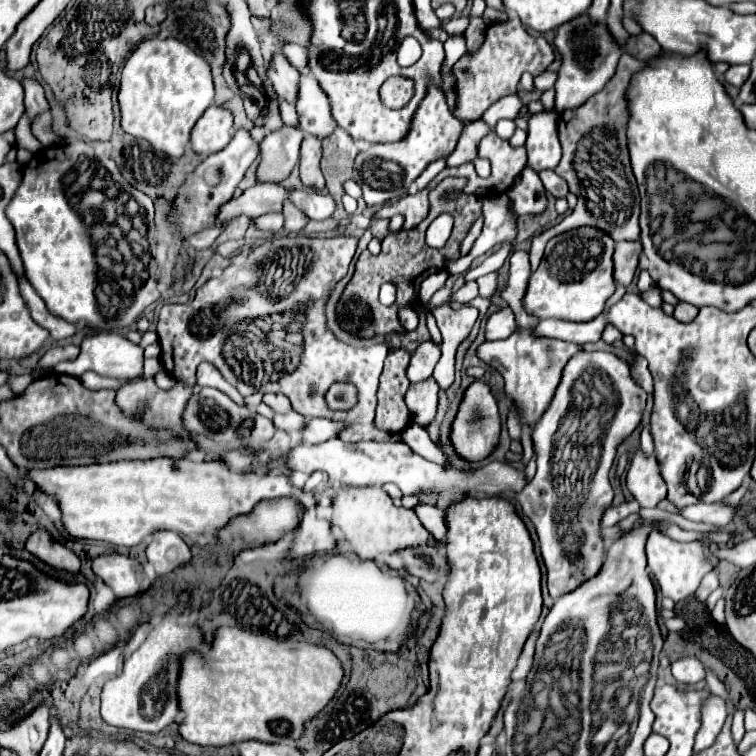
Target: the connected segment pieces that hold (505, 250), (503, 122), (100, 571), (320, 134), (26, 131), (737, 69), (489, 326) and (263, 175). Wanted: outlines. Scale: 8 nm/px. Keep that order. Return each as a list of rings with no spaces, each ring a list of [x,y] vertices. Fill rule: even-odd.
[[[502,245],[500,251],[496,251],[492,257],[488,257],[480,267],[476,267],[472,273],[466,273],[464,279],[466,281],[476,281],[480,275],[488,273],[488,271],[498,271],[502,265],[504,265],[504,259],[510,255],[510,247],[508,245]]]
[[[500,119],[496,123],[496,133],[502,137],[502,139],[510,139],[516,131],[516,123],[514,121],[508,121],[508,119]]]
[[[116,552],[94,559],[92,569],[120,599],[140,595],[150,586],[143,566],[136,559]]]
[[[312,75],[300,77],[296,111],[300,117],[300,125],[306,133],[310,133],[318,139],[326,139],[334,133],[336,121],[332,117],[330,101],[328,101],[326,93],[322,91],[320,83]]]
[[[24,112],[18,125],[15,129],[16,145],[18,147],[25,148],[32,153],[36,154],[38,151],[42,151],[42,144],[33,136],[31,132],[30,122]]]
[[[734,65],[734,67],[728,69],[728,73],[724,77],[730,85],[742,87],[746,83],[746,79],[750,77],[750,65]]]
[[[504,307],[496,313],[492,313],[486,321],[486,339],[506,339],[508,335],[512,335],[514,331],[518,331],[518,325],[514,321],[514,313],[510,307]]]
[[[286,127],[276,133],[268,133],[260,141],[256,181],[258,183],[282,183],[298,163],[298,149],[302,143],[302,129]]]

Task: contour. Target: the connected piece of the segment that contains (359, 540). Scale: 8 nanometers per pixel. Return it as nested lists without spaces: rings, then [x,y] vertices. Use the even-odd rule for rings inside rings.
[[[380,487],[344,489],[334,495],[332,523],[338,525],[360,559],[376,559],[378,555],[392,555],[408,547],[428,545],[430,533],[424,529],[414,511],[396,507]]]

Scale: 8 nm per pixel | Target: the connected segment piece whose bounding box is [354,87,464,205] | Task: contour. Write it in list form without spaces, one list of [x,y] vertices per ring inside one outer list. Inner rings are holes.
[[[436,87],[428,89],[428,95],[420,103],[412,129],[404,141],[392,145],[370,145],[366,151],[360,151],[354,163],[354,181],[364,191],[366,205],[382,205],[388,199],[400,199],[406,195],[410,183],[432,163],[448,157],[462,135],[464,123],[460,123],[446,105],[446,99]]]

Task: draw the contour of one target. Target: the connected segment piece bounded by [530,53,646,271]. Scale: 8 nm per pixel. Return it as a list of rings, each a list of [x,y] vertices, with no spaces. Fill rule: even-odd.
[[[622,53],[618,71],[612,77],[612,81],[604,87],[604,91],[592,95],[584,105],[580,105],[580,109],[560,113],[558,133],[560,133],[560,143],[562,143],[564,155],[556,167],[556,173],[560,177],[564,177],[568,181],[570,191],[578,195],[578,205],[558,225],[534,235],[532,247],[530,247],[532,271],[538,269],[546,243],[552,237],[566,233],[570,229],[596,227],[596,229],[608,233],[614,241],[638,241],[640,195],[638,195],[638,187],[636,187],[636,179],[634,179],[634,173],[630,167],[630,155],[628,155],[626,91],[630,87],[628,83],[632,81],[634,73],[640,73],[644,67],[646,67],[644,61],[638,61],[632,55]],[[570,155],[574,155],[572,165],[570,165]]]

